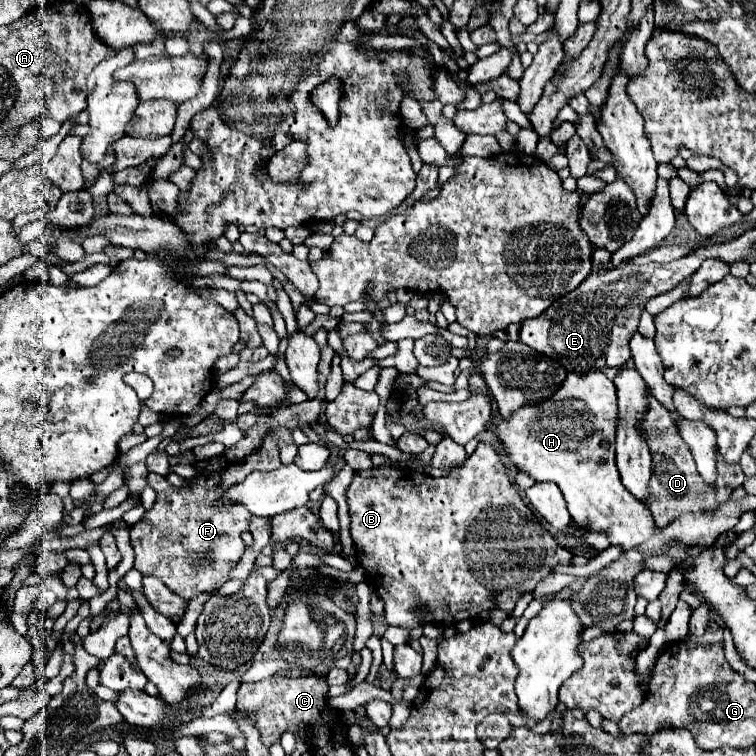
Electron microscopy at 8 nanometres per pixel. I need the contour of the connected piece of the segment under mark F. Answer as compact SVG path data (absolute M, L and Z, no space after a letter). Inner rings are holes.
M267 415L259 417L257 425L245 433L245 439L229 447L225 455L215 459L207 469L193 477L193 487L189 489L177 489L165 477L155 473L149 473L147 477L147 483L157 493L157 501L143 515L143 519L131 527L135 569L141 571L143 576L151 573L163 578L163 583L183 599L193 599L207 589L223 585L229 571L245 553L241 533L249 529L251 513L247 513L243 505L235 505L235 509L223 509L223 513L219 513L217 509L211 509L215 497L219 497L227 485L241 481L249 471L281 467L277 441L285 439L291 443L291 433L285 427L269 427Z

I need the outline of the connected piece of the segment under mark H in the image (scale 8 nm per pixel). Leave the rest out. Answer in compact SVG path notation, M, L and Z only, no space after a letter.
M601 371L591 373L567 373L561 387L547 399L535 405L523 405L515 413L511 413L509 419L499 417L491 421L493 433L497 435L499 443L503 445L503 451L511 457L511 463L533 477L535 481L553 481L559 485L567 509L575 523L591 525L593 531L607 531L607 537L613 545L621 545L623 551L635 549L635 545L641 545L647 541L647 537L655 535L659 531L655 527L651 511L627 489L623 489L623 483L619 481L619 473L615 467L615 427L617 427L617 397L615 397L615 385L611 379L607 379Z

